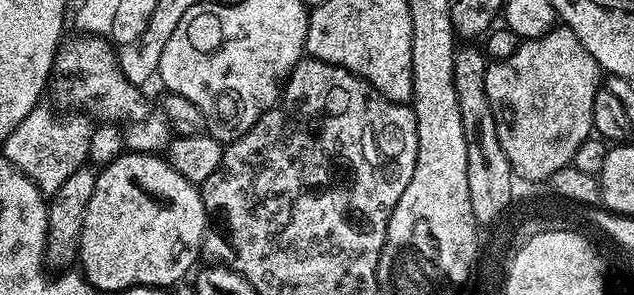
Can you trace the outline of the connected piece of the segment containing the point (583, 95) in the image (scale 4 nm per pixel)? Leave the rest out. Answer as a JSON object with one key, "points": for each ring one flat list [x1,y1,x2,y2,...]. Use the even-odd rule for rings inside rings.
{"points":[[566,27,550,29,549,32,541,38,541,45,543,45,543,61,539,57,516,55,504,61,491,61,485,71,485,95,489,99,489,107,493,111,493,115,497,121,497,139,501,139,501,147,509,159,512,170,514,170,515,173,522,171,522,173,526,173,527,177,551,175,571,165,571,154,577,151,577,147,586,137,592,136,591,116,593,115,593,95,597,95,597,91,601,88,601,70,598,63,593,59,593,55,589,55,583,50,582,43,577,39,577,35,573,35,571,29]]}

